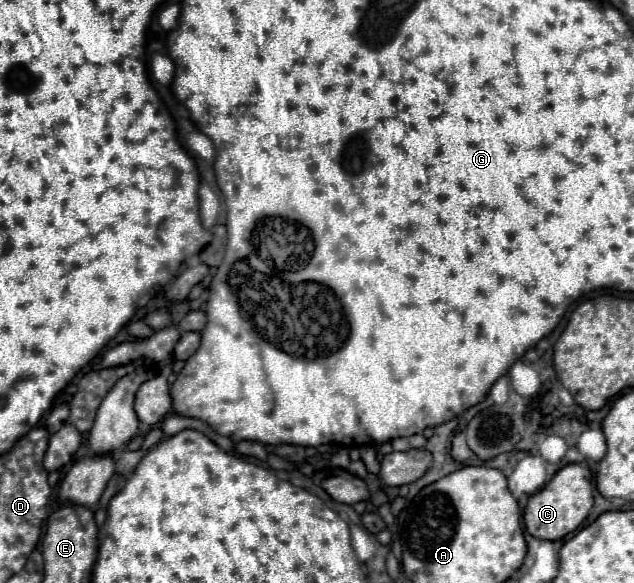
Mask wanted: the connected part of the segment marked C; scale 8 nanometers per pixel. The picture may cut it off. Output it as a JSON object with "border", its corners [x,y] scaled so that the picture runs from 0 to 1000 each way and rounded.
{"border":[[[897,794],[885,801],[853,842],[834,852],[834,863],[825,880],[828,907],[847,925],[866,925],[866,928],[888,925],[894,914],[907,911],[923,894],[932,870],[935,870],[932,808],[923,798]]]}

